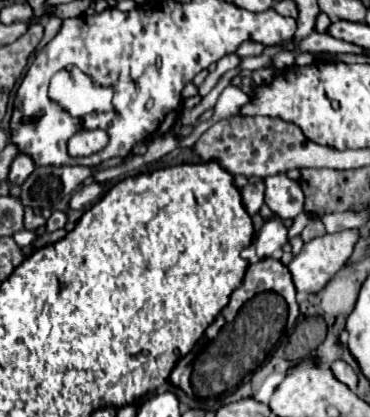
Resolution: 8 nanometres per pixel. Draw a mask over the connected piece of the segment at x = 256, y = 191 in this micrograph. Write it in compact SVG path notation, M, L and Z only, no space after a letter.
M249 182L245 188L241 188L243 194L243 204L247 212L253 216L261 210L263 206L263 194L265 194L265 184L263 182Z

